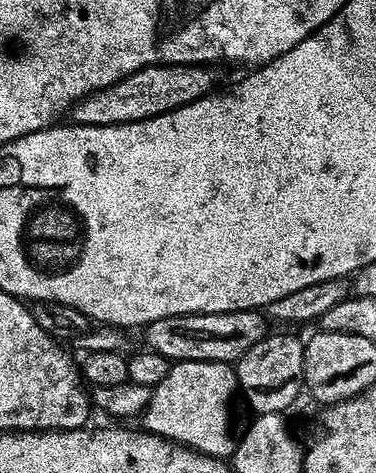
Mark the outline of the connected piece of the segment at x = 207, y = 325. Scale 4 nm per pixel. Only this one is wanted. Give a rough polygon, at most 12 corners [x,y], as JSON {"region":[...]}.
{"region":[[258,310],[167,316],[144,327],[168,361],[233,364],[266,337]]}

